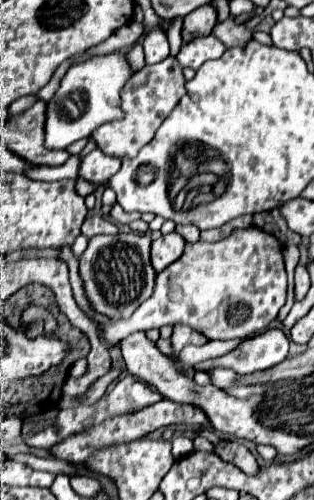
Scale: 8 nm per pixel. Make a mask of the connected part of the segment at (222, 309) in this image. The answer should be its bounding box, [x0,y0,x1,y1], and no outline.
[103,225,285,345]

